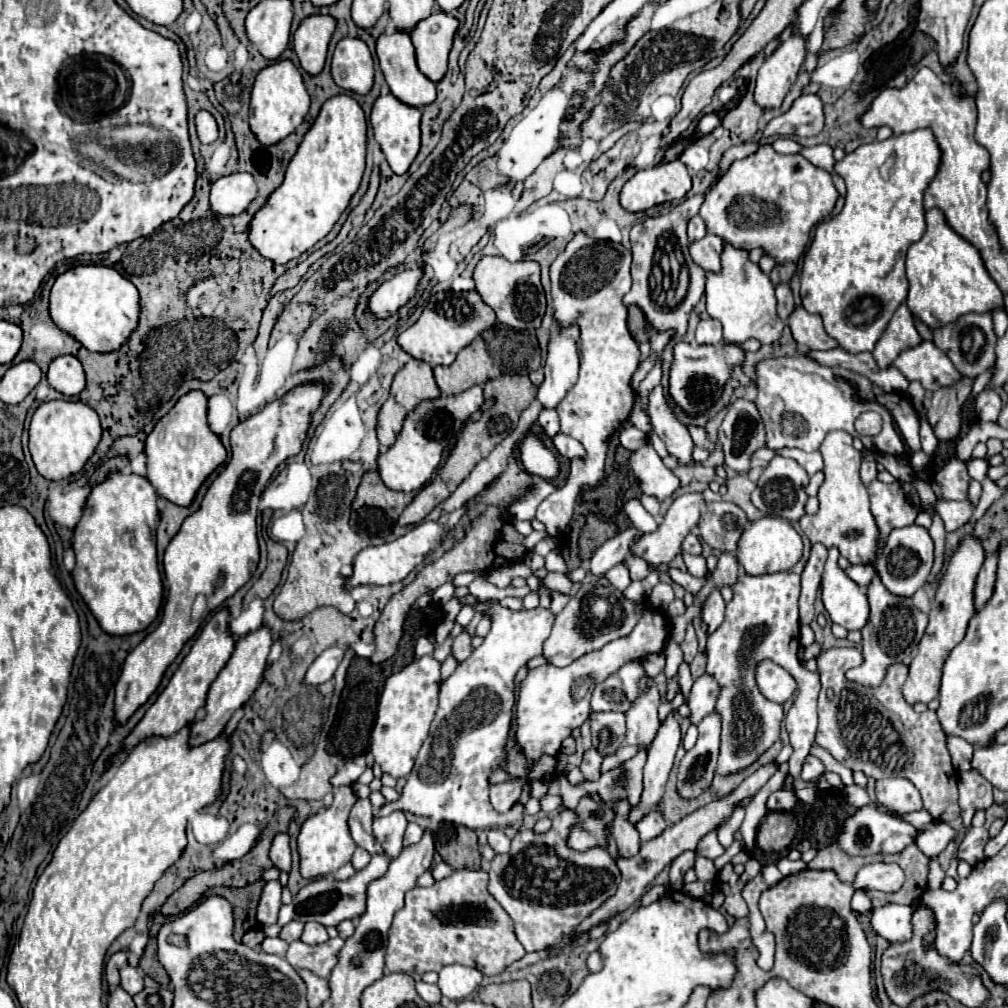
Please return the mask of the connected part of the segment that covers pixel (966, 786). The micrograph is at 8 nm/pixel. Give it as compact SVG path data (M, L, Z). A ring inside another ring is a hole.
M961 772L959 774L959 806L963 824L969 826L973 812L977 808L987 810L993 804L993 786L977 772Z

